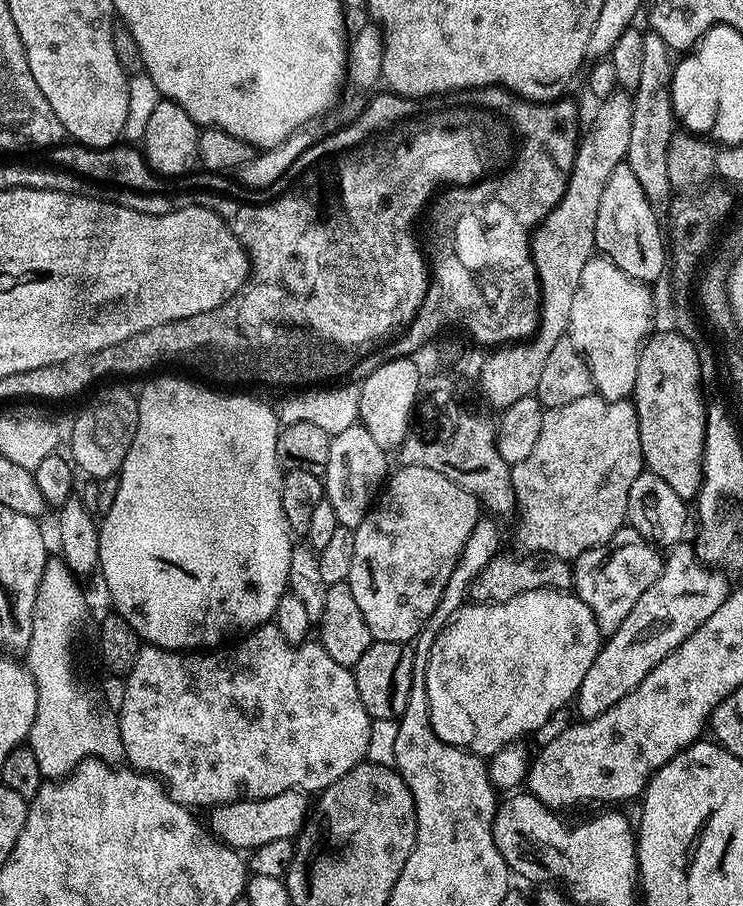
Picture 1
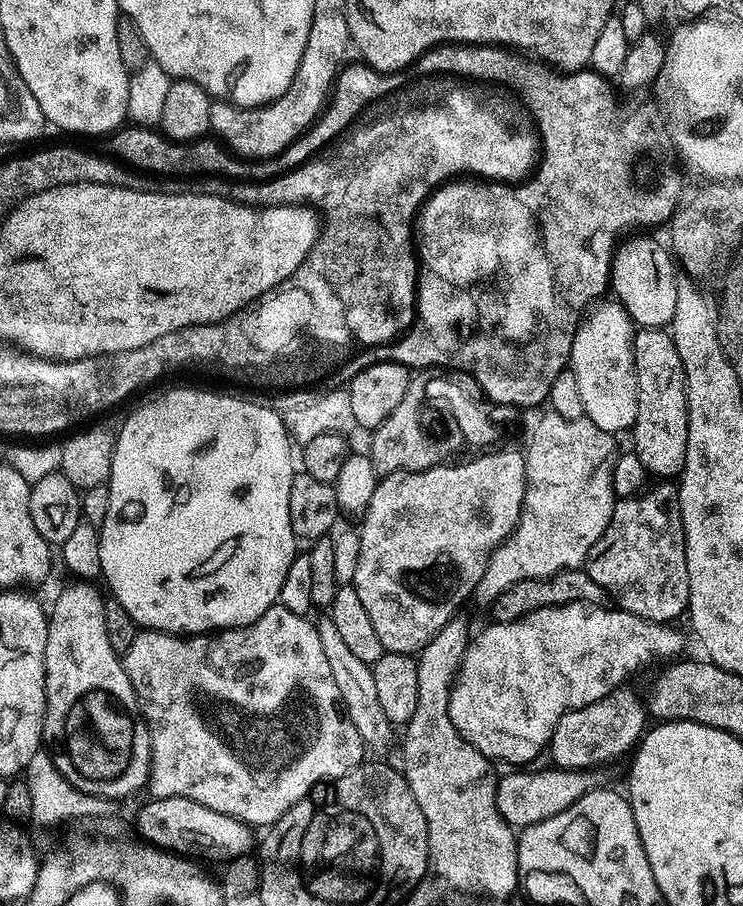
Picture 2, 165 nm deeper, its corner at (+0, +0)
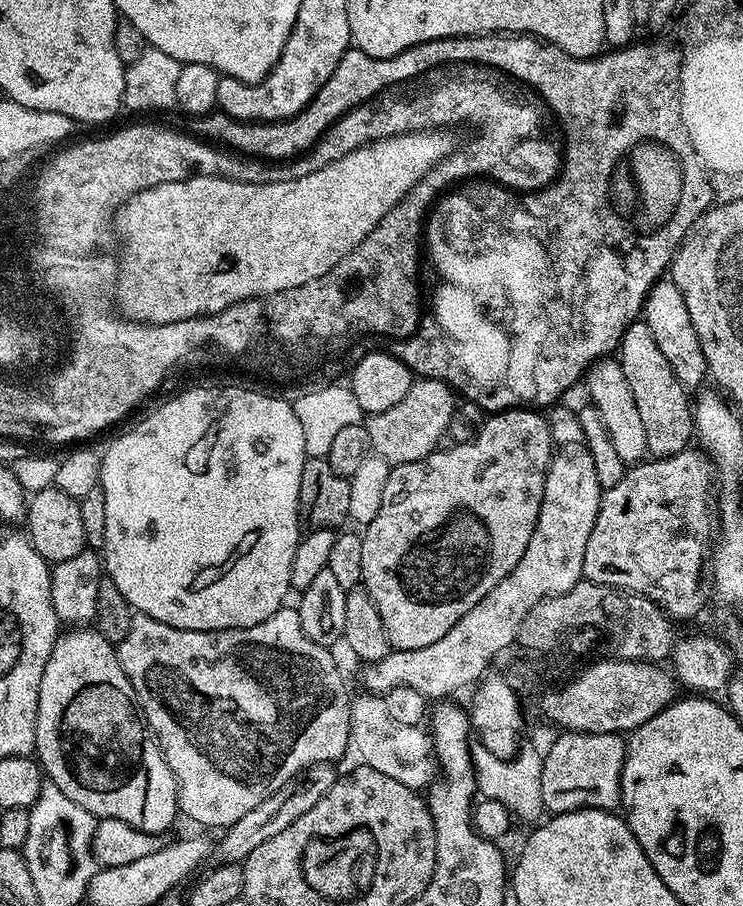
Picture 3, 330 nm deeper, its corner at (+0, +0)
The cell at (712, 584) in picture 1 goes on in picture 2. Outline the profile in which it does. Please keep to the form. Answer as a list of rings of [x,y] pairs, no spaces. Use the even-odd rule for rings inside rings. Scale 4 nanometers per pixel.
[[[629,686],[616,688],[606,698],[598,698],[598,702],[590,702],[590,706],[582,706],[562,714],[558,726],[552,731],[551,763],[557,768],[569,770],[594,770],[598,764],[616,758],[635,749],[639,739],[646,731],[644,716],[646,704],[634,689]]]

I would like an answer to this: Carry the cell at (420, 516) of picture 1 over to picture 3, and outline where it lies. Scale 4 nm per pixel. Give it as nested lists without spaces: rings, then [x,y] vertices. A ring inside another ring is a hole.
[[[528,406],[507,407],[504,411],[493,411],[488,421],[476,432],[473,440],[464,440],[461,444],[456,444],[453,448],[441,446],[429,456],[424,456],[414,462],[397,464],[391,469],[388,481],[384,484],[384,489],[380,492],[380,505],[376,508],[376,513],[372,516],[372,521],[368,524],[368,529],[362,532],[362,574],[360,575],[362,587],[368,591],[374,606],[378,606],[378,614],[382,614],[382,626],[386,630],[386,638],[389,645],[395,651],[402,650],[422,650],[422,646],[430,646],[430,642],[438,642],[442,634],[446,634],[466,614],[466,610],[473,608],[491,588],[522,558],[530,538],[534,534],[534,526],[538,522],[538,514],[542,506],[542,494],[544,493],[544,479],[548,473],[548,466],[554,459],[554,443],[548,421],[539,411]]]

